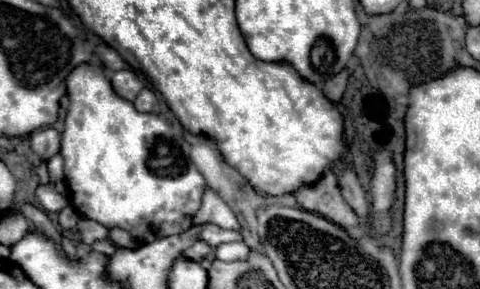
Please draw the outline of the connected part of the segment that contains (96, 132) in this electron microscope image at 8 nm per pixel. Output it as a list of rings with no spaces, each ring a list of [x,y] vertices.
[[[81,63],[77,65],[65,79],[65,85],[67,85],[67,97],[69,97],[69,111],[67,111],[67,117],[65,117],[65,127],[63,127],[63,135],[61,135],[61,155],[65,159],[65,179],[69,183],[69,191],[71,191],[71,201],[75,205],[75,209],[83,215],[83,217],[89,217],[101,225],[105,225],[107,229],[113,229],[113,227],[121,227],[125,231],[129,231],[139,243],[151,243],[155,239],[161,239],[161,237],[169,237],[169,235],[181,235],[185,229],[191,227],[191,217],[193,213],[199,211],[201,207],[201,197],[203,197],[203,191],[205,191],[205,179],[203,175],[197,171],[197,167],[193,165],[193,161],[189,159],[189,151],[191,151],[191,145],[175,135],[173,127],[161,119],[159,115],[155,113],[139,113],[131,101],[119,97],[113,87],[111,87],[111,81],[105,77],[105,69],[103,67],[95,67],[93,63]]]

